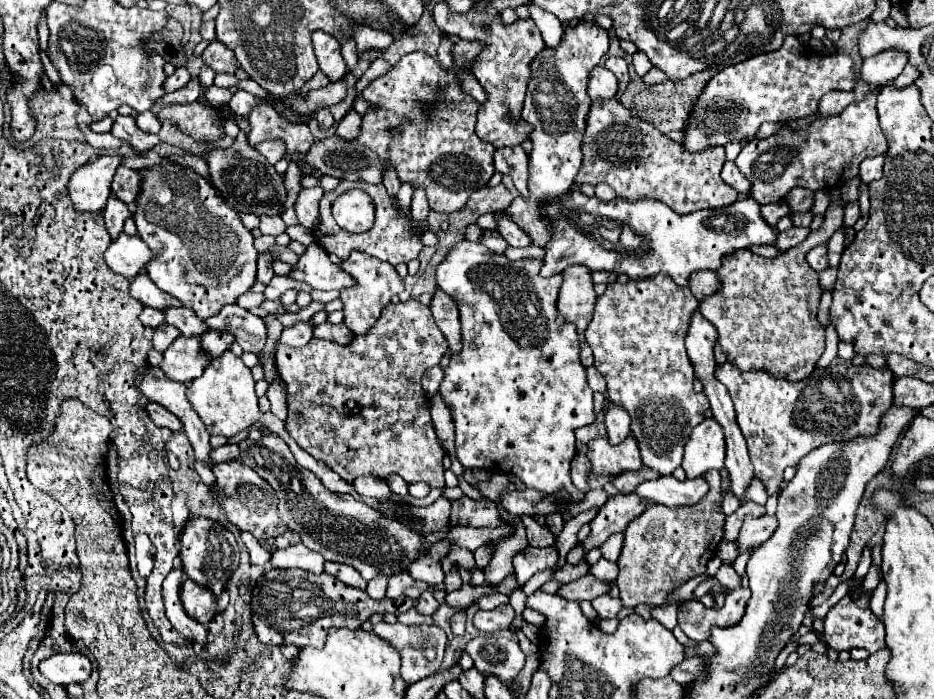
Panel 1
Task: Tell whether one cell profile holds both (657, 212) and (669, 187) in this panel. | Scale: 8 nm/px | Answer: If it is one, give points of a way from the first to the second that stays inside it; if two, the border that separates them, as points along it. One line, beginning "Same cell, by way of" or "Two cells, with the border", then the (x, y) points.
Two cells, with the border (617, 197), (622, 197), (632, 202), (642, 198), (658, 199), (658, 202), (666, 204), (674, 212), (680, 214), (691, 214), (698, 210), (720, 207)

